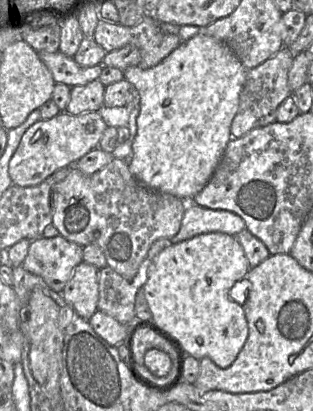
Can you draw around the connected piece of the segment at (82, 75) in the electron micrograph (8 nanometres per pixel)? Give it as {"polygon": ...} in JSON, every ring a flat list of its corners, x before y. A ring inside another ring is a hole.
{"polygon":[[60,51,54,53,37,52,40,60,51,72,55,84,62,83,69,87,86,85,99,79,103,65,93,67,81,67,71,57,67,57]]}

